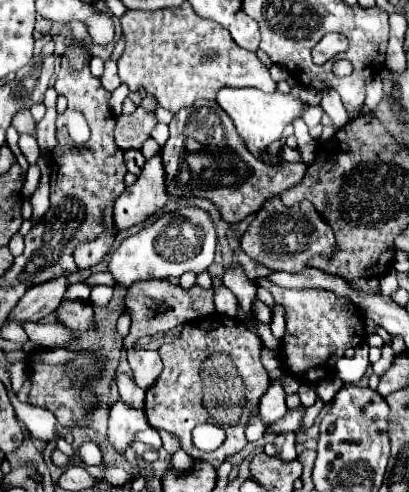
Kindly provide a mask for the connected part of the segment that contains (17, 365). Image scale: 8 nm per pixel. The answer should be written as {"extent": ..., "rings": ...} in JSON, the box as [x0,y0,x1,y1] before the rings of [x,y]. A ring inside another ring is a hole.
{"extent":[9,362,25,392],"rings":[[[13,362],[11,364],[11,368],[9,368],[9,372],[11,372],[11,382],[13,382],[13,390],[17,392],[21,386],[23,386],[23,382],[25,382],[25,366],[23,366],[23,362]]]}

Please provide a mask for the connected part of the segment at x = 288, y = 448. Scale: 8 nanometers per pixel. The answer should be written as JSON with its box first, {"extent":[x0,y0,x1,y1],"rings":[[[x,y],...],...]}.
{"extent":[273,432,297,462],"rings":[[[289,432],[289,434],[277,434],[277,438],[275,438],[273,444],[277,446],[277,452],[279,452],[277,456],[281,460],[289,462],[289,460],[297,458],[297,452],[295,452],[295,434],[293,432]]]}

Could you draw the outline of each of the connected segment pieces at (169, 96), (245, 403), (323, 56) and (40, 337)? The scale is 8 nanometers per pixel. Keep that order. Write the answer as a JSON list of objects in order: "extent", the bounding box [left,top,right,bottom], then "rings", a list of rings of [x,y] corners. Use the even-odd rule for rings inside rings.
[{"extent":[119,2,277,112],"rings":[[[183,2],[177,8],[161,8],[153,12],[145,10],[127,10],[121,18],[123,34],[125,34],[125,52],[119,58],[119,78],[123,84],[129,86],[131,92],[139,92],[143,88],[149,96],[153,96],[163,108],[177,112],[179,108],[191,106],[197,98],[209,98],[213,100],[217,96],[217,90],[229,86],[229,88],[259,88],[263,92],[273,92],[277,84],[271,80],[269,70],[259,62],[255,52],[249,52],[241,46],[237,46],[231,38],[231,34],[219,26],[213,20],[201,18],[193,12],[189,2]]]},{"extent":[145,314,269,468],"rings":[[[215,314],[215,316],[201,318],[197,322],[185,324],[177,338],[173,338],[171,342],[159,348],[159,354],[163,360],[163,372],[157,378],[157,382],[147,390],[147,398],[145,398],[145,414],[149,424],[157,430],[163,428],[169,434],[177,436],[181,442],[181,450],[185,450],[189,456],[207,460],[215,468],[219,468],[225,458],[237,454],[247,444],[245,440],[247,420],[249,416],[255,416],[259,412],[257,402],[269,386],[269,374],[261,364],[261,350],[263,350],[261,338],[229,316]],[[213,352],[215,354],[225,352],[233,358],[237,378],[209,376],[209,386],[207,386],[205,378],[201,376],[201,366],[207,360],[207,356],[211,356]],[[231,388],[245,388],[245,398],[237,396],[235,392],[227,392]],[[205,394],[207,394],[207,400],[205,400]],[[203,422],[223,424],[223,430],[227,434],[223,446],[219,446],[213,452],[201,452],[199,448],[195,448],[191,440],[193,428]]]},{"extent":[313,33,349,64],"rings":[[[328,33],[321,39],[321,42],[317,42],[317,46],[313,46],[313,60],[317,64],[325,64],[327,60],[345,52],[347,48],[349,48],[349,41],[345,36]]]},{"extent":[23,321,71,348],"rings":[[[26,321],[23,328],[31,340],[35,340],[37,344],[41,344],[45,348],[59,346],[71,338],[71,332],[65,330],[63,326],[53,326],[53,324],[41,326],[41,324]]]}]

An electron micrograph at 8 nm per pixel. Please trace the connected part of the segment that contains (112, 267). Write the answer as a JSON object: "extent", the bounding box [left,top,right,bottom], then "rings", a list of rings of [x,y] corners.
{"extent":[109,206,217,290],"rings":[[[197,206],[179,208],[165,216],[159,216],[153,224],[141,232],[125,238],[109,260],[109,274],[113,274],[115,288],[129,290],[143,280],[163,280],[169,276],[181,276],[185,272],[203,272],[215,258],[217,234],[213,216]]]}

